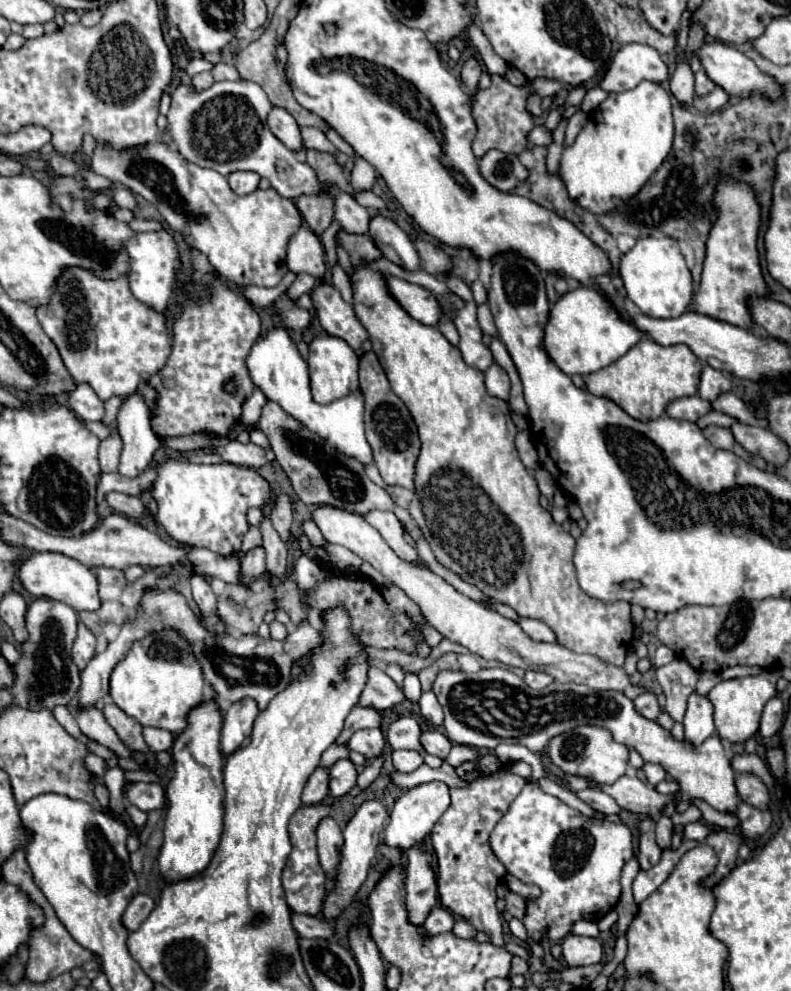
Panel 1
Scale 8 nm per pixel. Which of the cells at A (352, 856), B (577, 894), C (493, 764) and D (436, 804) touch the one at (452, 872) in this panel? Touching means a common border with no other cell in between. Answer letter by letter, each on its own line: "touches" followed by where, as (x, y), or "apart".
A: apart
B: touches (495, 826)
C: touches (494, 771)
D: touches (441, 814)

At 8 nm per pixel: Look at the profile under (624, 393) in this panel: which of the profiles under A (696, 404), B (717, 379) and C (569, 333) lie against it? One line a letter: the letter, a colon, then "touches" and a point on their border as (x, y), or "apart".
A: touches (678, 399)
B: touches (699, 379)
C: touches (616, 359)

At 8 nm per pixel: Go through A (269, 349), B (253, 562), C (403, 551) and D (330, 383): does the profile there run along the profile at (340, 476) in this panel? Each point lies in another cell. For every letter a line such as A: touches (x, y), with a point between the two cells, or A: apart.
A: touches (315, 434)
B: apart
C: touches (378, 509)
D: apart

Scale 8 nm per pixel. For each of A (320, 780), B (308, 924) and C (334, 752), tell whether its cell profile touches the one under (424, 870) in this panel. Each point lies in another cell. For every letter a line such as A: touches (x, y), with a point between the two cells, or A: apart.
A: apart
B: apart
C: apart

